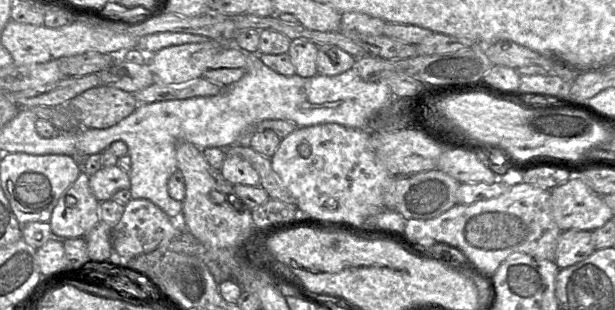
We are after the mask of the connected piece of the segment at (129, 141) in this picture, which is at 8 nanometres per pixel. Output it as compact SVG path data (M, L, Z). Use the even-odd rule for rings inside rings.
M247 52L248 56L248 71L242 76L238 81L224 86L223 90L214 96L207 97L192 97L188 99L180 99L180 100L167 100L153 103L145 103L139 104L136 110L125 117L117 124L107 128L107 129L89 129L80 127L77 131L74 132L57 132L57 133L76 133L76 147L77 147L77 158L86 158L91 154L102 153L105 149L107 149L113 142L115 141L124 141L128 147L128 154L132 161L131 171L129 172L130 177L130 192L132 199L148 199L153 202L155 205L160 207L170 218L178 220L183 212L183 202L173 199L168 192L168 181L171 175L178 170L177 160L176 160L176 146L179 140L186 140L188 142L193 143L200 149L205 149L208 147L219 147L223 149L227 149L231 147L233 144L249 144L249 136L251 137L256 132L257 123L265 120L265 119L281 119L287 120L295 123L298 127L300 126L311 126L311 125L319 125L326 123L337 123L343 125L348 128L353 129L365 129L368 124L371 122L371 119L377 114L378 111L384 109L386 106L390 106L393 101L397 100L389 86L382 81L375 82L367 82L361 79L358 75L357 71L354 68L349 69L348 71L335 75L335 76L325 76L321 74L317 74L313 77L301 77L297 74L293 76L284 76L281 75L268 66L266 66L259 57L258 53Z

